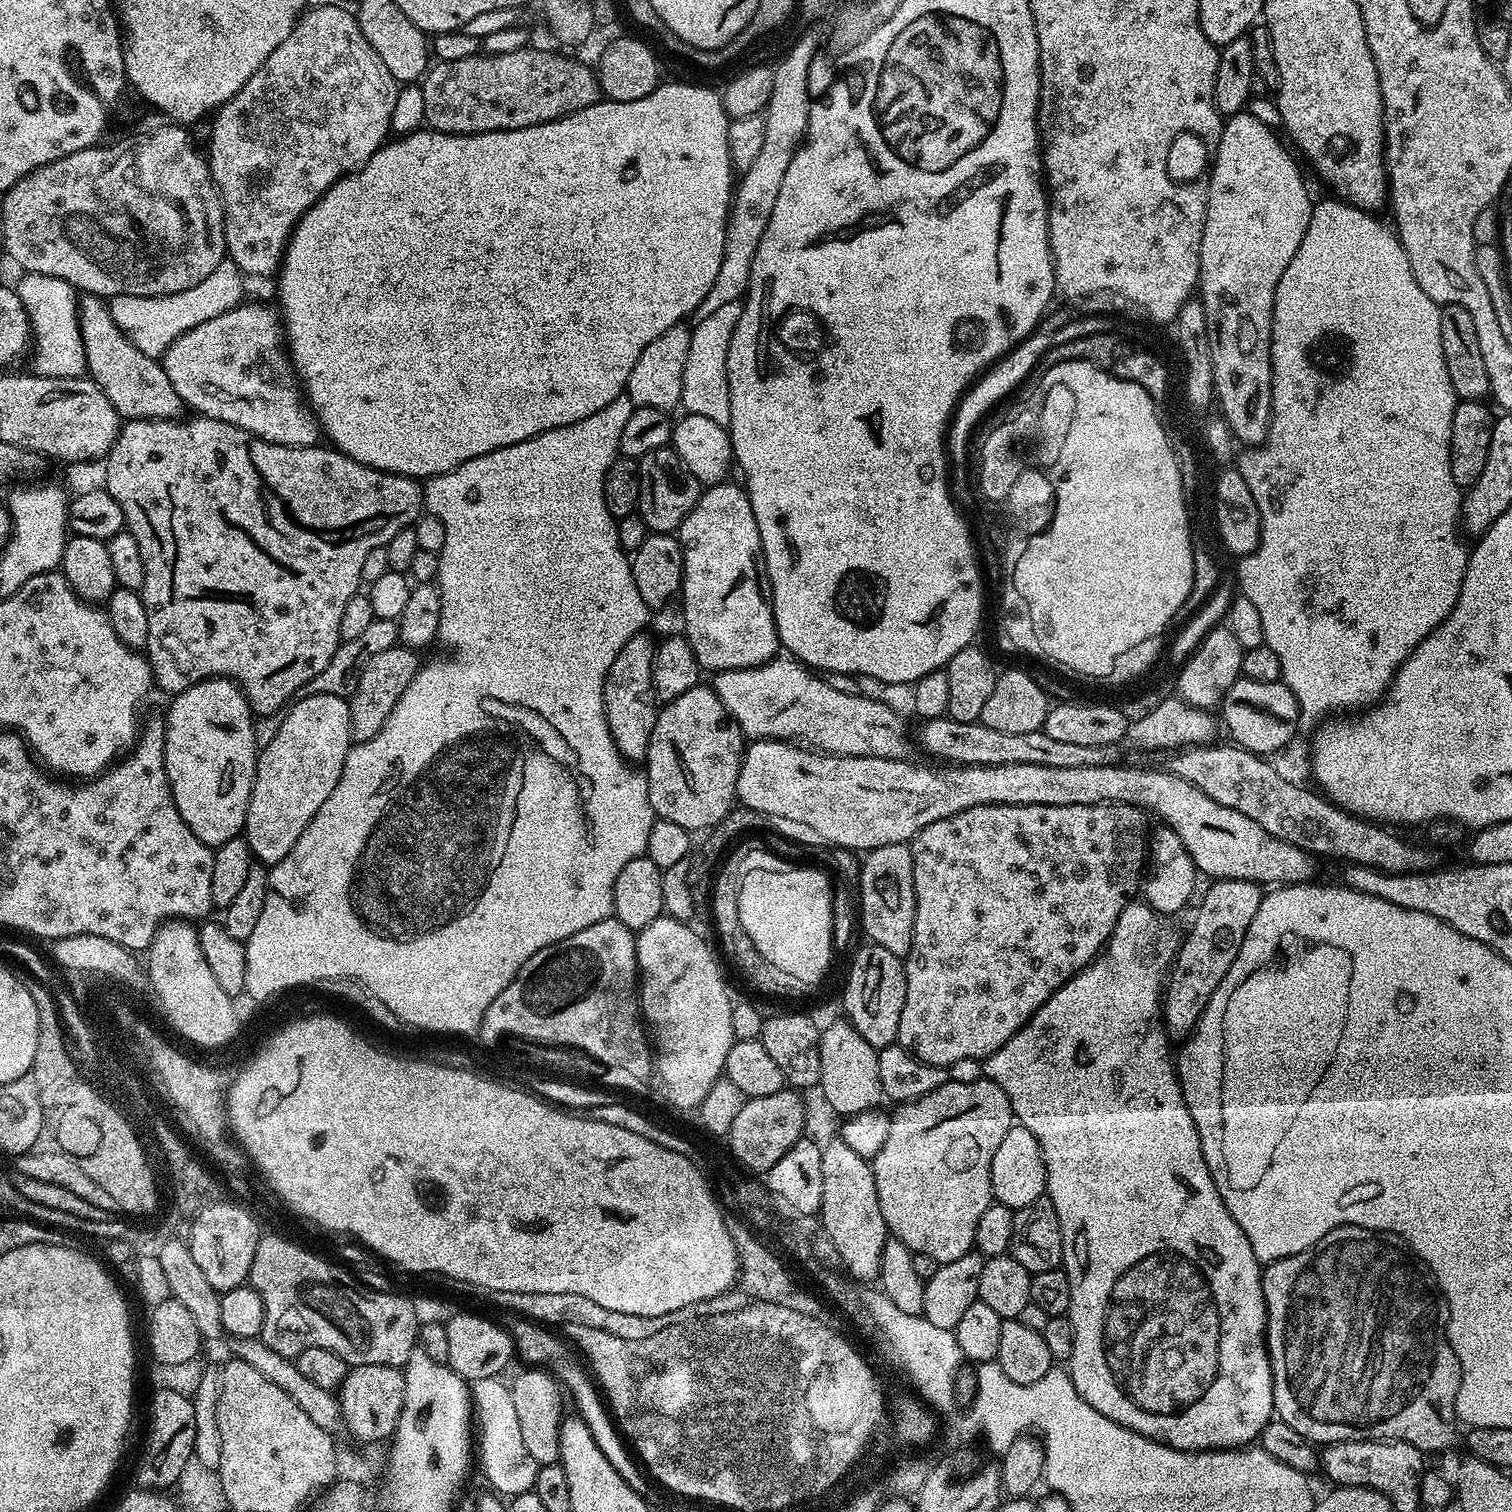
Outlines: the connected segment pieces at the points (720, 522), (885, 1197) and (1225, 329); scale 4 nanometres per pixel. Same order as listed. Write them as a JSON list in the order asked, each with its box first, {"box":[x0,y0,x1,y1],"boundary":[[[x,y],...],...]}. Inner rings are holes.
[{"box":[678,482,781,674],"boundary":[[[731,482],[705,487],[694,510],[690,510],[690,514],[682,522],[678,530],[678,539],[684,549],[682,632],[688,637],[701,669],[708,671],[709,668],[709,673],[715,674],[767,664],[781,651],[781,646],[772,613],[762,538],[758,534],[758,522],[754,518],[747,491]]]},{"box":[870,1078,1014,1265],"boundary":[[[981,1078],[969,1084],[949,1079],[947,1084],[938,1086],[938,1090],[934,1090],[917,1100],[901,1104],[895,1110],[897,1112],[893,1111],[890,1115],[890,1131],[886,1133],[886,1143],[883,1144],[882,1150],[878,1150],[878,1154],[870,1162],[874,1176],[874,1186],[878,1190],[878,1206],[882,1210],[882,1218],[886,1222],[889,1233],[895,1239],[902,1241],[913,1254],[926,1254],[926,1258],[934,1258],[937,1265],[954,1262],[965,1256],[967,1252],[973,1251],[978,1222],[982,1219],[982,1213],[994,1203],[992,1183],[990,1182],[990,1162],[994,1162],[994,1153],[998,1150],[1002,1138],[1006,1138],[1006,1130],[1014,1127],[1012,1107],[1006,1098],[1006,1094],[993,1080]]]},{"box":[1198,114,1314,446],"boundary":[[[1249,114],[1229,115],[1223,121],[1220,130],[1220,144],[1216,148],[1216,159],[1212,161],[1212,177],[1208,183],[1208,205],[1206,206],[1206,218],[1202,230],[1202,242],[1200,243],[1200,278],[1198,281],[1198,299],[1204,307],[1204,317],[1208,327],[1208,341],[1210,342],[1210,354],[1212,355],[1212,369],[1214,370],[1214,386],[1216,387],[1215,399],[1220,400],[1222,419],[1228,425],[1229,432],[1244,446],[1263,445],[1268,437],[1268,423],[1272,417],[1272,307],[1276,297],[1276,287],[1286,270],[1290,266],[1290,258],[1298,250],[1302,238],[1306,234],[1306,226],[1310,226],[1310,218],[1314,207],[1314,200],[1308,197],[1308,188],[1304,185],[1304,176],[1300,173],[1295,162],[1292,161],[1293,153],[1280,145],[1277,133],[1268,128],[1258,118]]]}]

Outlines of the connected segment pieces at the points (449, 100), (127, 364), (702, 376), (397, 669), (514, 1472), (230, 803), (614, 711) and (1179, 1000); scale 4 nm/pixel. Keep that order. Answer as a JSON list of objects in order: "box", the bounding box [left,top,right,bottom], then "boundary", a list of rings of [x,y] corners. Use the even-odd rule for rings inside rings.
[{"box":[422,46,601,136],"boundary":[[[535,46],[519,48],[510,54],[467,56],[458,58],[458,62],[442,60],[433,63],[422,80],[422,103],[426,106],[424,119],[427,127],[433,132],[463,136],[545,124],[597,104],[601,98],[600,78],[593,69],[591,72],[580,60],[571,60],[570,57],[559,56],[556,52],[543,52]]]},{"box":[78,295,185,421],"boundary":[[[81,295],[78,315],[87,375],[99,386],[102,394],[110,398],[110,406],[114,406],[119,416],[129,421],[179,420],[185,415],[185,402],[178,398],[178,390],[170,386],[163,363],[142,354],[142,350],[132,344],[114,322],[111,307],[101,297]]]},{"box":[681,300,743,427],"boundary":[[[740,300],[721,305],[707,318],[696,320],[692,328],[690,353],[686,356],[683,371],[681,407],[687,413],[700,414],[727,427],[730,418],[728,384],[728,352],[734,327],[741,318],[743,303]]]},{"box":[348,646,422,743],"boundary":[[[397,646],[390,650],[382,650],[382,654],[377,654],[376,657],[370,658],[370,662],[366,662],[366,670],[362,670],[362,678],[358,678],[358,690],[354,690],[354,694],[348,700],[350,730],[355,743],[366,742],[374,738],[378,730],[382,730],[398,698],[402,698],[406,686],[410,686],[414,674],[420,669],[422,660],[416,656],[419,655],[413,649]]]},{"box":[471,1377,538,1498],"boundary":[[[499,1377],[478,1379],[471,1383],[474,1418],[476,1421],[476,1462],[495,1493],[506,1498],[531,1492],[537,1481],[538,1463],[523,1443],[518,1414],[509,1385]]]},{"box":[164,678,258,846],"boundary":[[[209,678],[191,684],[185,692],[171,697],[172,705],[164,721],[164,761],[174,806],[182,814],[182,822],[194,830],[201,842],[219,846],[237,839],[243,833],[246,810],[250,806],[252,783],[256,777],[258,749],[254,742],[254,713],[244,691],[233,680]]]},{"box":[604,634,658,761],"boundary":[[[648,634],[630,638],[622,650],[618,650],[618,658],[614,658],[614,666],[610,666],[610,674],[604,687],[604,713],[612,740],[616,749],[625,761],[643,761],[648,754],[650,734],[654,730],[654,722],[658,711],[656,689],[652,687],[652,667],[656,657],[657,641],[651,640]]]},{"box":[1162,880,1261,1042],"boundary":[[[1212,880],[1209,885],[1208,893],[1200,900],[1200,909],[1192,920],[1188,937],[1181,944],[1179,941],[1175,949],[1162,989],[1164,1027],[1176,1042],[1183,1042],[1192,1035],[1206,1002],[1210,1002],[1214,990],[1218,990],[1218,982],[1226,978],[1226,970],[1230,970],[1234,958],[1238,958],[1242,938],[1246,938],[1246,930],[1250,922],[1254,922],[1260,905],[1261,885],[1249,880]]]}]

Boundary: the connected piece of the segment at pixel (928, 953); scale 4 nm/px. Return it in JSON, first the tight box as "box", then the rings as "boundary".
{"box":[896,804,1146,1066],"boundary":[[[983,804],[962,810],[926,826],[911,841],[914,858],[914,938],[904,960],[906,1006],[898,1021],[896,1043],[927,1064],[951,1066],[959,1059],[983,1061],[998,1051],[1032,1015],[1041,1008],[1071,976],[1081,972],[1100,955],[1112,936],[1122,910],[1137,899],[1146,868],[1145,813],[1133,804],[1095,804],[1094,806],[1018,806]]]}

